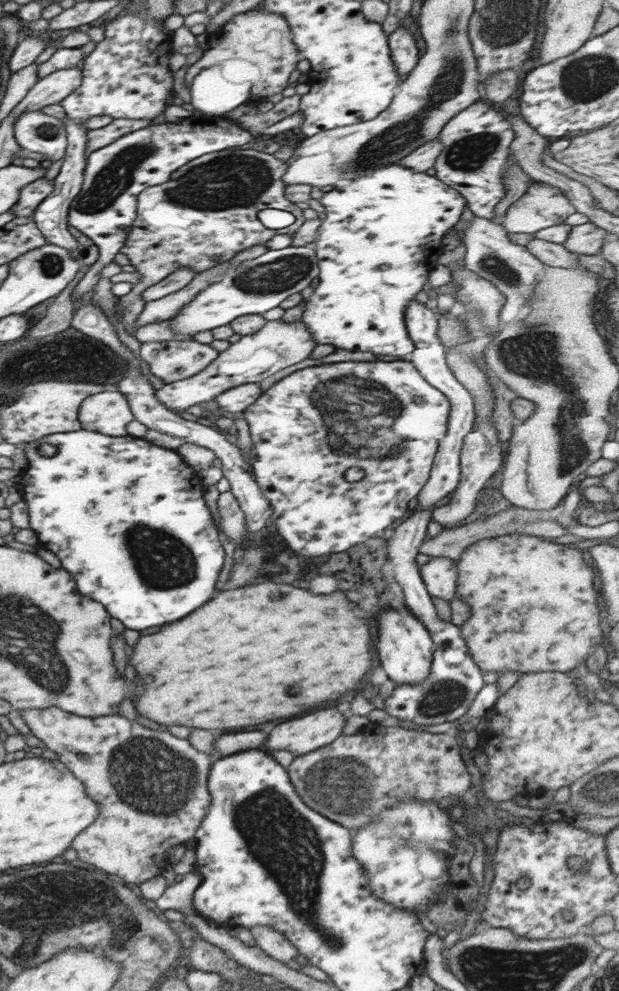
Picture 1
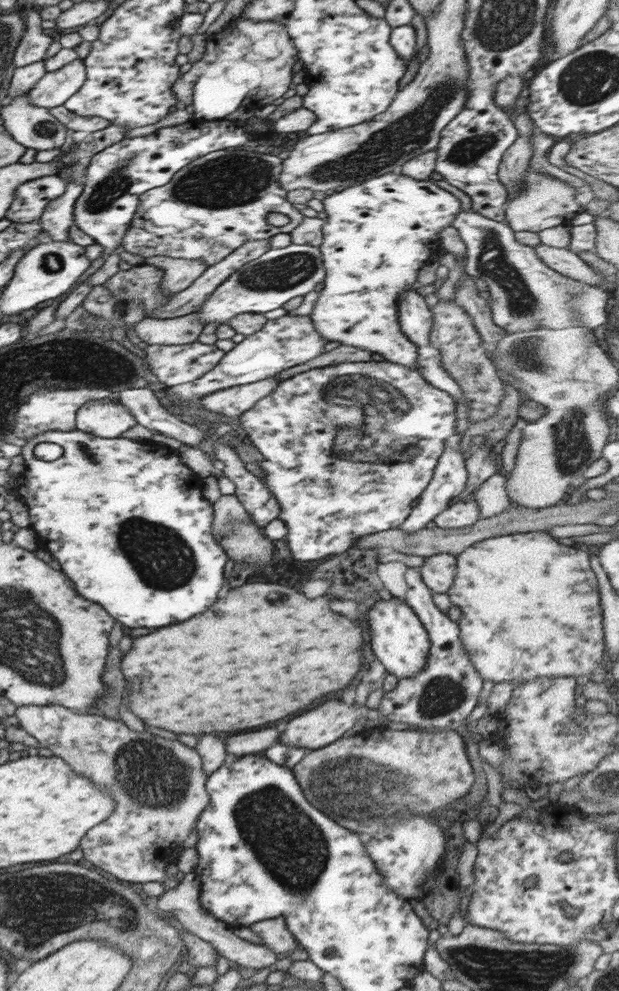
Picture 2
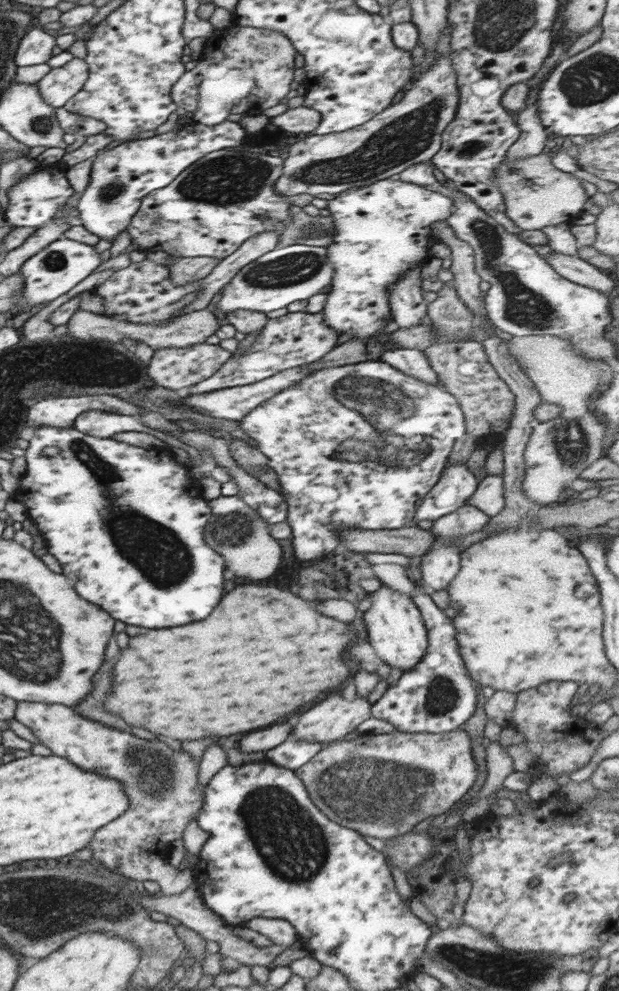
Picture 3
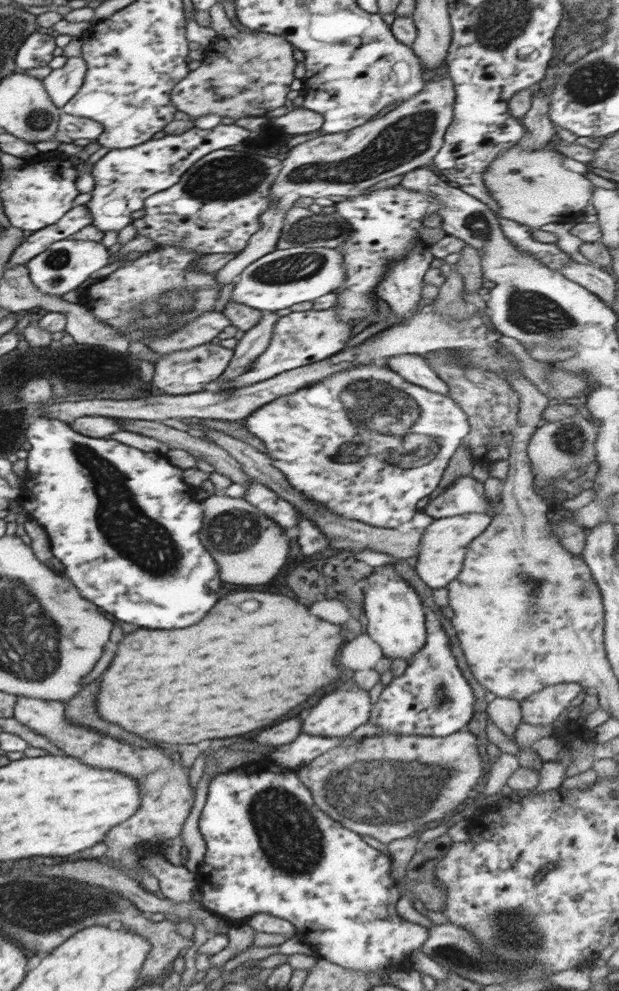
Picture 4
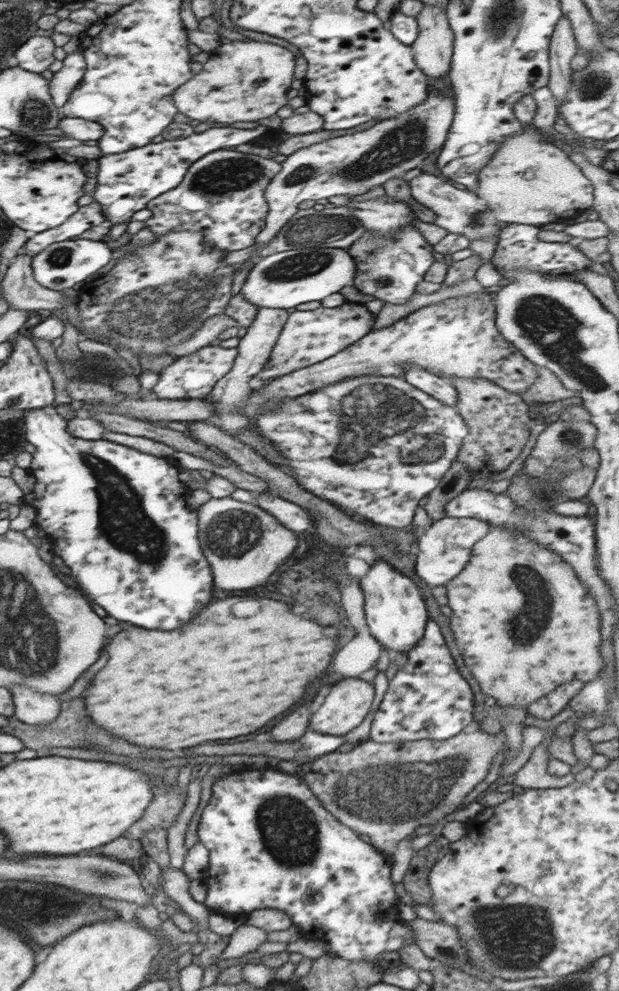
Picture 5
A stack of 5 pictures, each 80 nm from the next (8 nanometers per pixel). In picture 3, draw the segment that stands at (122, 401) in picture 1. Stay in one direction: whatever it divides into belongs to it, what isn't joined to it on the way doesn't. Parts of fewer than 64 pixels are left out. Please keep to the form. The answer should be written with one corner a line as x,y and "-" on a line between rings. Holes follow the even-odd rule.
89,410
88,412
77,416
73,426
76,430
87,434
88,436
95,436
96,438
112,438
114,434
125,431
149,433
164,441
168,444
169,448
176,447
185,450
196,466
203,464
202,457
194,446
188,446
188,444
176,440
176,437
172,436
172,434
142,424
138,416

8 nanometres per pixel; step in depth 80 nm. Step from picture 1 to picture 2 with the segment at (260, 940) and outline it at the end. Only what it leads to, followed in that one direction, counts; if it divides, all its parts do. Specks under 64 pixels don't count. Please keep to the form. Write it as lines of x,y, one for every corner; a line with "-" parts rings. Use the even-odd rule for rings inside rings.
284,918
264,919
249,926
263,940
263,944
276,954
288,953
296,948
296,940
288,930

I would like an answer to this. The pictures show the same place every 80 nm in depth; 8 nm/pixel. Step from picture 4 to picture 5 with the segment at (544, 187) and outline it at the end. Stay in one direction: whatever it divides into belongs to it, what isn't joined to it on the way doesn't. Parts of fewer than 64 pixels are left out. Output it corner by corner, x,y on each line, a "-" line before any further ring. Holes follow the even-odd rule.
523,124
522,130
511,137
505,138
502,145
488,161
488,168
479,172
475,195
485,201
497,222
531,225
541,228
548,223
564,221
572,216
580,215
593,206
593,184
588,180
581,168
572,162
564,150
556,147
550,138
544,136
532,124

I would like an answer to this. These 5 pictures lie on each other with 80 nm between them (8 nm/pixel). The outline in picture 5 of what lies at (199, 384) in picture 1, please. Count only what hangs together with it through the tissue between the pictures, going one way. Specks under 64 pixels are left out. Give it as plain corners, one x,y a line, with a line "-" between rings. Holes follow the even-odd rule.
346,302
336,308
316,308
316,310
296,310
289,314
286,324
272,349
264,369
250,379
251,386
259,385
266,379
274,379
301,370
317,362
325,361
344,350
362,336
366,336
375,322
375,315
364,305

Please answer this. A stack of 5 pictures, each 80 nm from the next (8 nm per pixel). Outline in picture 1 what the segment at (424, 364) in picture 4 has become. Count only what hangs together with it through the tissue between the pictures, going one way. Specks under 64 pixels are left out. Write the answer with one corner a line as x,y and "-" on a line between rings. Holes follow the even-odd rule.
392,162
388,166
381,166
371,174
366,172
360,174
358,178
348,181
347,185
341,188
326,189
326,193
319,202
324,206
326,217
318,228
316,238
316,258
318,260
319,282
314,287
314,294
305,304
305,310
302,322
312,333
317,344
333,344
338,348
346,350
362,350
362,352
372,352
372,354
382,354
382,356
394,356
394,358
403,358
409,360
409,354
415,349
413,340
408,336
404,317
410,302
414,300
417,294
422,292
424,283
429,278
431,270
438,265
438,258
444,252
442,239
448,234
450,228
456,226
460,220
462,210
467,205
467,200
457,189
448,186
435,176
427,175
425,172
410,170
409,167
402,166
400,162

